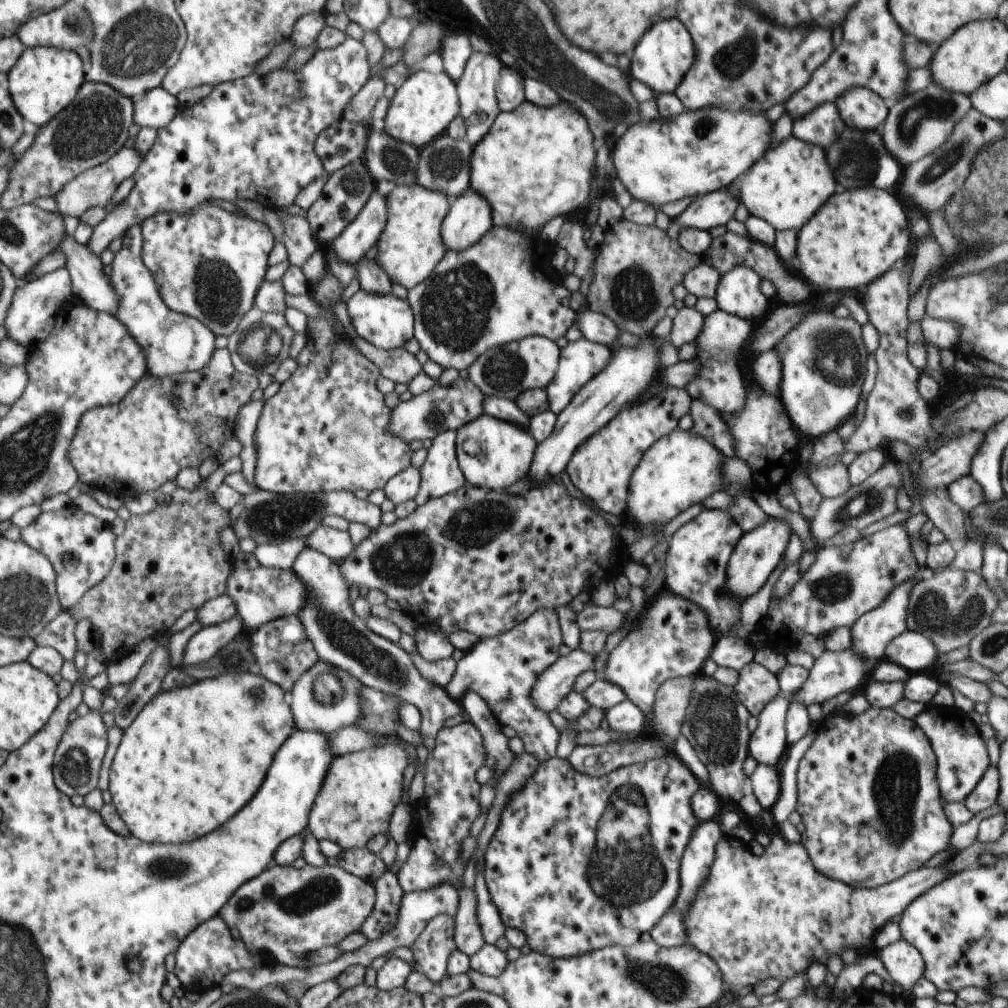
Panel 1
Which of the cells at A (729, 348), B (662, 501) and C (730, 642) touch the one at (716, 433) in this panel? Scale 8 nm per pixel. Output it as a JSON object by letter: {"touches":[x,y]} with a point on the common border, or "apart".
{"A":{"touches":[707,404]},"B":{"touches":[709,441]},"C":"apart"}

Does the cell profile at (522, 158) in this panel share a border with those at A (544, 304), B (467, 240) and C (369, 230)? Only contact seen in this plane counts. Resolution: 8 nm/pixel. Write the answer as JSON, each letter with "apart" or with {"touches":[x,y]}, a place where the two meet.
{"A":{"touches":[517,230]},"B":{"touches":[487,203]},"C":"apart"}

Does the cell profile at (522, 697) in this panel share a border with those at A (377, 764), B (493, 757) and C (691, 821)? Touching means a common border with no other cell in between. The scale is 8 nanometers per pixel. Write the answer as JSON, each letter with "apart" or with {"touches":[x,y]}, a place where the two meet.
{"A":"apart","B":{"touches":[485,701]},"C":{"touches":[548,759]}}

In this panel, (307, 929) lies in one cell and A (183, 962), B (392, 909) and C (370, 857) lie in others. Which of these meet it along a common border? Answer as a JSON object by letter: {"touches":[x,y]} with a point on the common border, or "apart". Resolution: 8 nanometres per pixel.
{"A":{"touches":[246,946]},"B":{"touches":[371,909]},"C":{"touches":[355,875]}}

